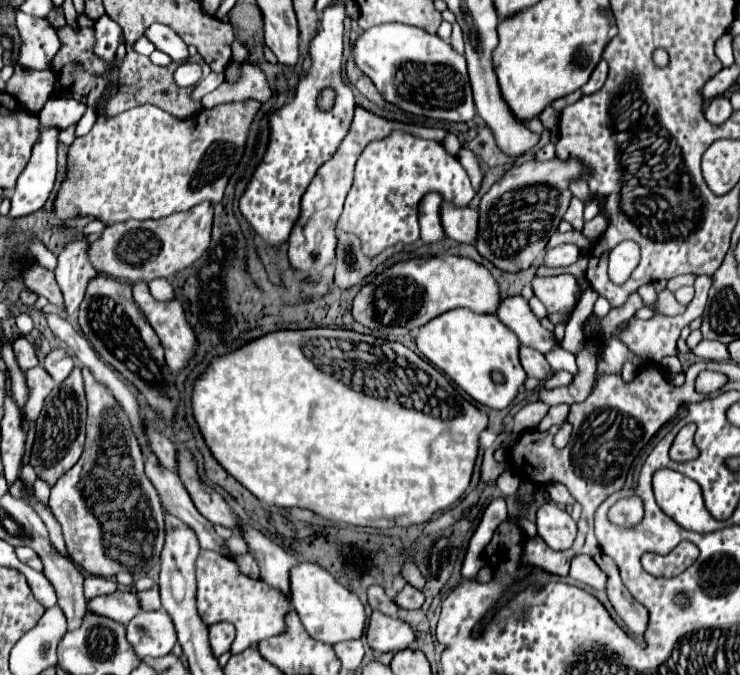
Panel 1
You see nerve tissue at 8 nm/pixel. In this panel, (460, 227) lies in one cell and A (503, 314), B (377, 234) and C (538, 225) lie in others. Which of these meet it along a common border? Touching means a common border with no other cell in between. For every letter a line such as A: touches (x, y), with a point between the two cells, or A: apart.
A: apart
B: touches (454, 204)
C: touches (477, 226)

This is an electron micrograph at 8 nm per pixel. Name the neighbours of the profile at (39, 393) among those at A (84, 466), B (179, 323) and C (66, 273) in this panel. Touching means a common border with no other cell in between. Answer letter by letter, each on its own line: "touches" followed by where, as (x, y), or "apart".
A: apart
B: apart
C: apart

